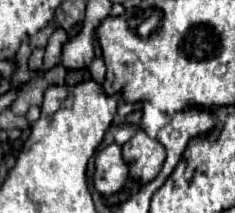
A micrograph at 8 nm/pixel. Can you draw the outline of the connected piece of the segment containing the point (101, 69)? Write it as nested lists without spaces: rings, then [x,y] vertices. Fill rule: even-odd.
[[[94,58],[94,62],[90,64],[90,74],[96,82],[102,82],[104,80],[104,74],[106,74],[106,66],[104,66],[104,60],[102,58]]]

